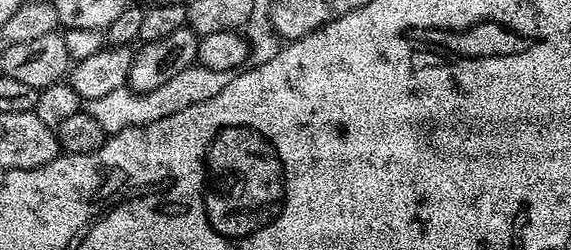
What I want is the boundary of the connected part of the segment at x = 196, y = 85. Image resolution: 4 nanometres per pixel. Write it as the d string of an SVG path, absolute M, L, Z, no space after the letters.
M197 63L190 68L180 71L180 75L172 75L172 79L168 79L168 83L160 83L160 87L156 87L147 93L135 93L133 89L127 87L125 89L117 89L112 91L112 95L104 95L95 101L85 102L85 112L92 115L92 119L96 119L96 123L100 123L100 127L104 127L104 131L108 135L113 135L120 129L127 129L130 125L147 125L148 123L156 123L160 119L168 119L168 115L176 115L176 111L184 111L184 107L192 107L192 103L204 103L204 99L212 99L212 95L220 95L220 91L224 91L224 87L228 87L232 74L228 71L208 71L203 65Z

